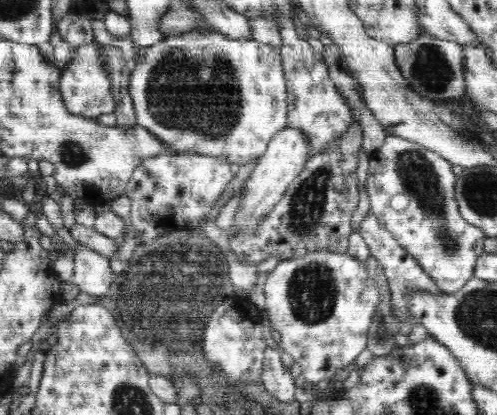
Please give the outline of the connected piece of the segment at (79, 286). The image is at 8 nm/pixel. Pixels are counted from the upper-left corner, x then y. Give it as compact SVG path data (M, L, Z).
M83 245L75 247L72 283L76 292L103 297L112 285L110 259Z

